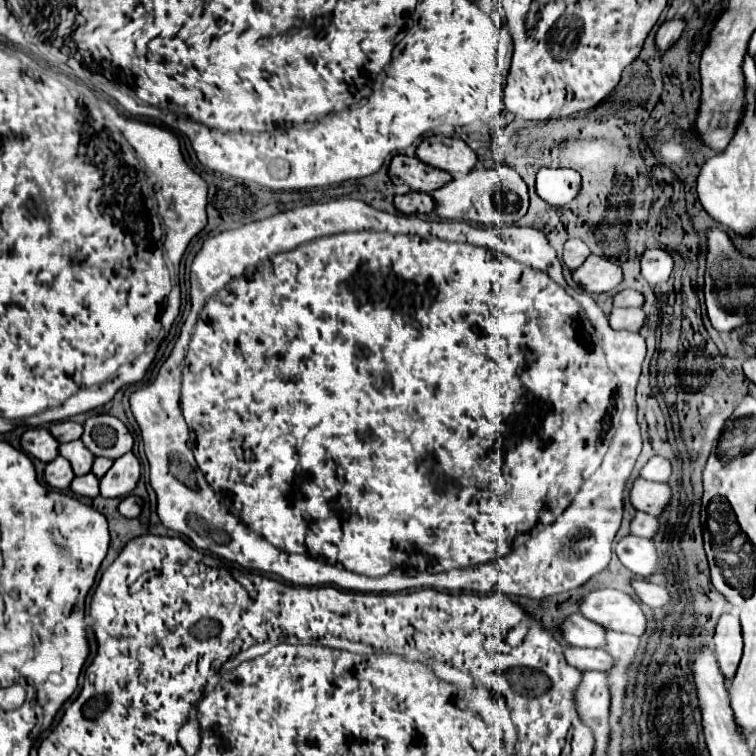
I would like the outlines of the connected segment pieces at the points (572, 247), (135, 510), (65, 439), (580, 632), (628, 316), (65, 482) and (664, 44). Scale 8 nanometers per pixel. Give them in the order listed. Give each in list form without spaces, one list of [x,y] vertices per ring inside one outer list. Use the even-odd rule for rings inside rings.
[[[569,239],[563,245],[563,263],[569,269],[577,269],[587,259],[589,253],[591,253],[589,247],[581,239]]]
[[[127,495],[121,503],[119,503],[119,513],[123,515],[123,517],[137,517],[139,513],[141,513],[141,505],[143,505],[143,501],[137,497],[137,495]]]
[[[61,421],[61,423],[49,425],[49,431],[59,443],[69,443],[69,441],[75,441],[81,437],[83,427],[79,423],[73,423],[73,421]]]
[[[571,613],[559,625],[563,641],[573,647],[601,647],[605,643],[605,631],[597,623],[581,617],[579,613]]]
[[[613,307],[609,313],[609,325],[613,329],[627,329],[627,331],[639,331],[639,327],[645,321],[643,309],[623,309]]]
[[[61,455],[55,457],[51,463],[47,463],[47,467],[45,467],[45,471],[43,471],[45,483],[51,485],[53,489],[59,489],[59,491],[67,489],[67,487],[71,485],[73,477],[75,477],[75,475],[73,475],[73,469],[71,469],[69,461],[63,459]]]
[[[673,17],[671,21],[665,21],[659,29],[657,29],[657,35],[655,35],[655,45],[659,51],[667,51],[681,35],[683,31],[683,19],[681,17]]]

